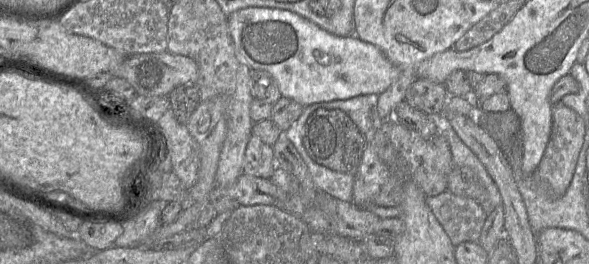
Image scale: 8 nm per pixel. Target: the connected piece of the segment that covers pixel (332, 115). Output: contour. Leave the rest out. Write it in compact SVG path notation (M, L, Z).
M318 109L304 126L303 144L308 155L318 164L331 170L357 176L367 140L353 120L339 109Z

